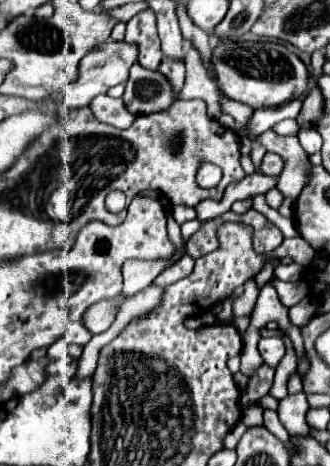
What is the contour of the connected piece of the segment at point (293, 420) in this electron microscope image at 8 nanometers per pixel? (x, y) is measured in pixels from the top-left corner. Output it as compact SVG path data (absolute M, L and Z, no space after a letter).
M304 392L294 394L294 396L286 396L280 400L278 416L280 416L280 422L284 424L284 428L288 430L288 434L292 438L310 436L310 426L306 422L308 410L310 410L310 404L308 404Z

